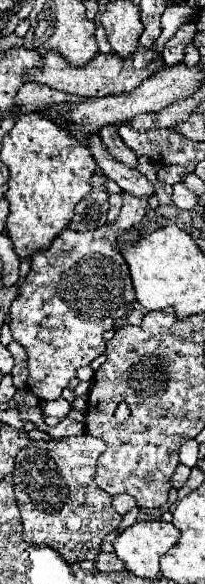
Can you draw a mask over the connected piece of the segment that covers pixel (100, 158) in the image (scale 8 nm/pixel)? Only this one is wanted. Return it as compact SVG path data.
M91 135L85 143L91 151L91 155L95 157L95 161L99 163L99 167L103 169L103 173L113 179L125 193L129 195L135 195L135 197L153 197L155 191L149 183L147 177L143 177L137 169L129 169L129 167L123 167L121 163L113 161L111 155L107 155L107 151L103 151L101 143L99 143L99 135Z

